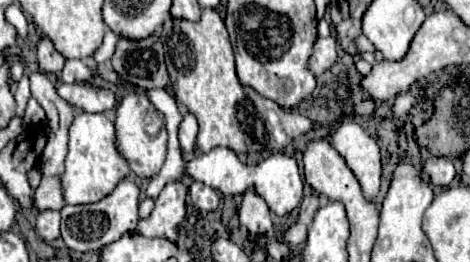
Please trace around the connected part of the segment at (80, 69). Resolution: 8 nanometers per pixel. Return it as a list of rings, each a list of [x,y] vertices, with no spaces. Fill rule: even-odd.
[[[68,60],[64,70],[60,72],[62,82],[90,82],[96,76],[94,66],[86,66],[82,60]]]

